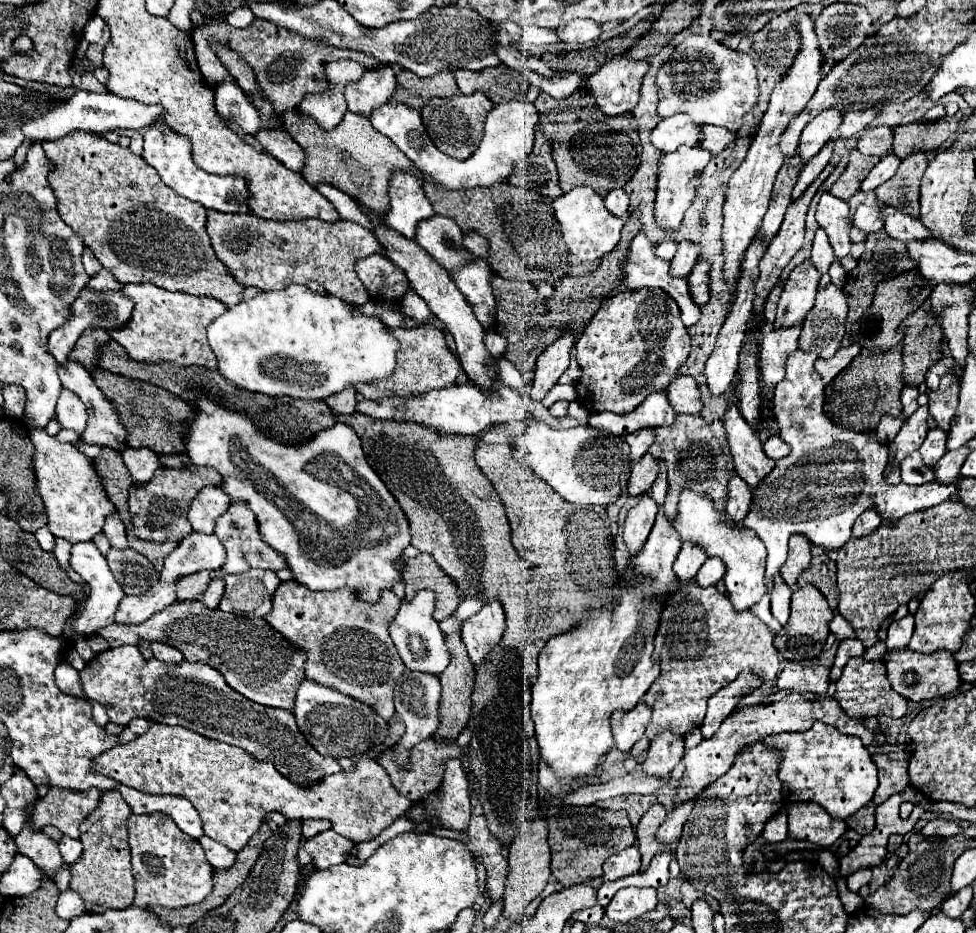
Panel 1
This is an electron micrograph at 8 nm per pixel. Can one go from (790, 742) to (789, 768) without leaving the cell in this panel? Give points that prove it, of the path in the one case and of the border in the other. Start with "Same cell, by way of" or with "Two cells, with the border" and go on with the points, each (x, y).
Same cell, by way of (793, 755)

